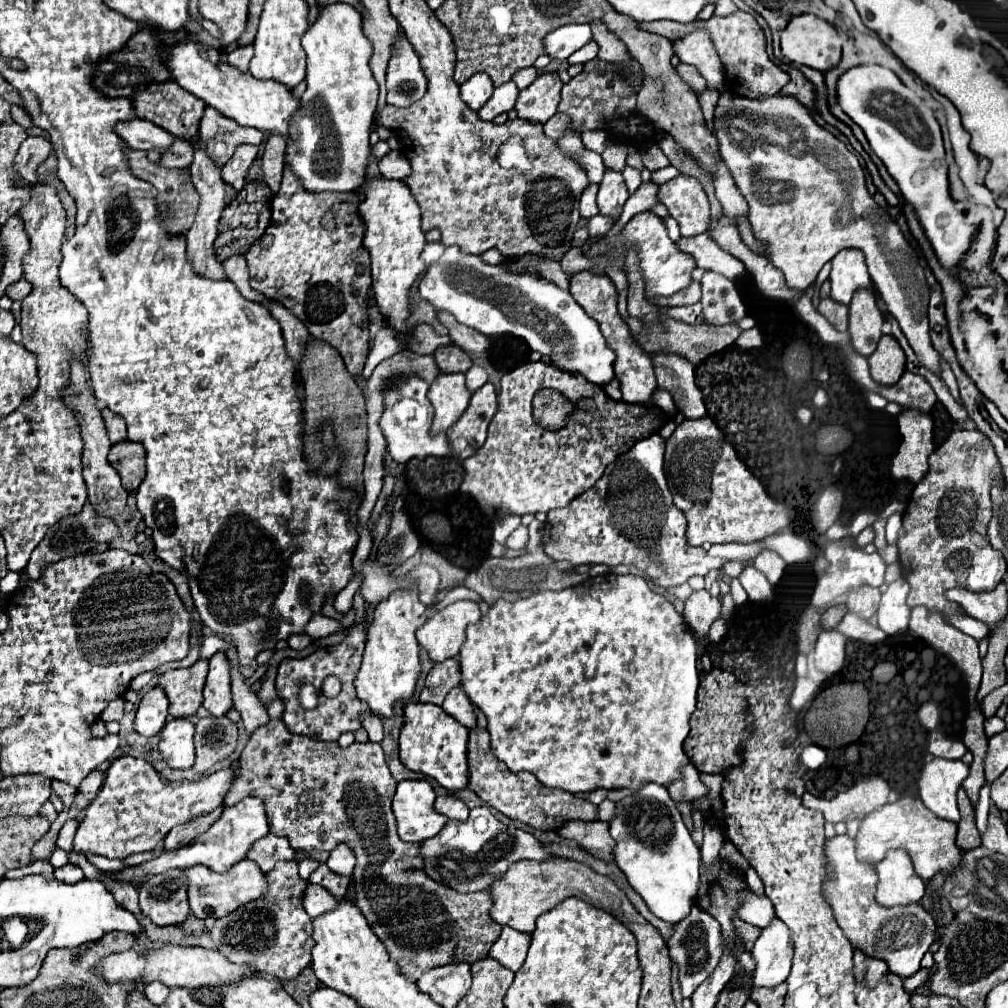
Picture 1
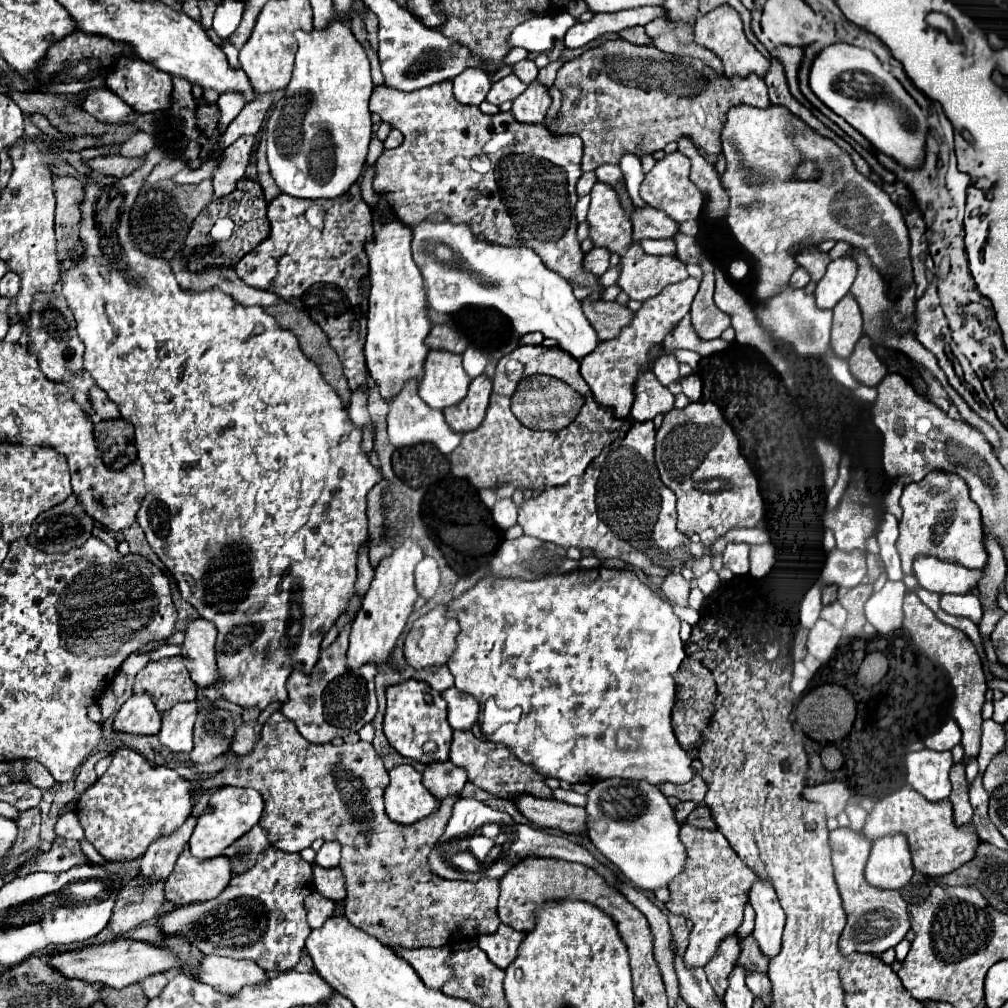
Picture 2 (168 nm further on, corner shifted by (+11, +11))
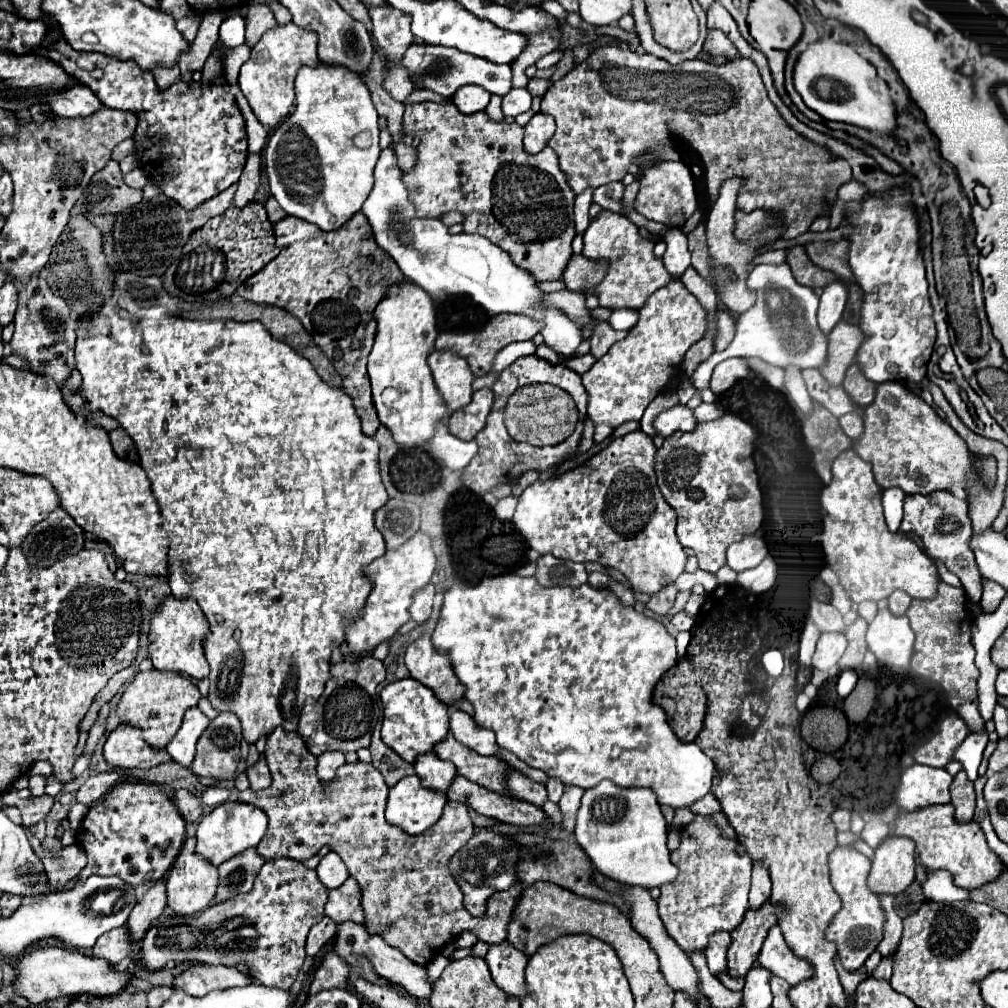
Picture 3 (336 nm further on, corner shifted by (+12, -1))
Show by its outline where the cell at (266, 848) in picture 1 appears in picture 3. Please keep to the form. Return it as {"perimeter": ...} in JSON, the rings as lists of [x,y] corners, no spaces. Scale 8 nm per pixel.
{"perimeter":[[[249,848],[237,858],[231,858],[229,862],[223,862],[219,866],[219,886],[217,894],[211,904],[225,902],[235,898],[237,894],[245,894],[253,888],[253,882],[261,870],[265,860],[255,852],[255,848]]]}

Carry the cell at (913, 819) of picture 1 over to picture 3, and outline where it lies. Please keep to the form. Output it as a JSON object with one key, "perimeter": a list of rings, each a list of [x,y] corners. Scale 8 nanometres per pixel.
{"perimeter":[[[951,804],[929,806],[923,810],[915,810],[915,812],[899,812],[893,834],[915,840],[919,862],[927,868],[927,872],[947,870],[953,874],[955,886],[959,886],[959,888],[975,890],[983,884],[997,880],[1001,876],[1001,872],[1005,872],[1003,862],[989,848],[981,826],[975,820],[957,822],[953,816]]]}

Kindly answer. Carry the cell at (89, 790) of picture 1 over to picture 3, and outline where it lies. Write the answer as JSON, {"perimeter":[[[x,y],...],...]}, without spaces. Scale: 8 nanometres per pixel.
{"perimeter":[[[109,770],[109,772],[103,772],[103,774],[95,774],[79,788],[75,798],[77,798],[77,802],[91,806],[93,802],[101,800],[111,790],[113,784],[119,784],[119,782],[121,782],[121,776],[115,770]]]}

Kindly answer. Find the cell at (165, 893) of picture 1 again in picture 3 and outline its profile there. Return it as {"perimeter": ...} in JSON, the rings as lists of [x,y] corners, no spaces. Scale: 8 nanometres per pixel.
{"perimeter":[[[121,926],[111,932],[105,932],[97,940],[97,944],[93,946],[93,956],[103,958],[109,964],[119,964],[123,958],[127,958],[131,954],[133,948],[135,948],[135,944],[131,942],[127,926]]]}

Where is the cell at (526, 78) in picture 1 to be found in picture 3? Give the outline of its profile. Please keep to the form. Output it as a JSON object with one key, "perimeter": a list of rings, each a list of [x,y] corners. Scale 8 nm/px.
{"perimeter":[[[531,78],[527,84],[527,90],[533,96],[543,96],[547,92],[547,88],[551,86],[551,80],[541,80],[541,78]]]}

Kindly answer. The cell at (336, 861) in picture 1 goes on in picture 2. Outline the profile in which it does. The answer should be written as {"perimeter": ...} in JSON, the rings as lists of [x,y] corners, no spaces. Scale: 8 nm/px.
{"perimeter":[[[324,842],[316,854],[316,864],[324,868],[334,868],[340,864],[340,842]]]}

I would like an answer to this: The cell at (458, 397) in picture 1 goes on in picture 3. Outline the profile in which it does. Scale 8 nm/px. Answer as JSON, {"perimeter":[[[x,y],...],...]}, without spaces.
{"perimeter":[[[433,350],[429,356],[429,366],[447,406],[451,410],[467,406],[473,394],[471,382],[475,378],[467,360],[451,350]]]}

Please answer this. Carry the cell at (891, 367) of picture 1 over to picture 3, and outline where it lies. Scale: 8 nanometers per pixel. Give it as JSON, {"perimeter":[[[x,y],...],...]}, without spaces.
{"perimeter":[[[857,364],[849,366],[847,376],[845,376],[845,380],[843,380],[843,390],[845,390],[845,392],[851,396],[851,400],[853,400],[857,406],[861,406],[861,408],[869,406],[869,404],[873,402],[873,398],[875,398],[875,384],[869,382],[869,380],[861,374],[861,370],[857,370]]]}

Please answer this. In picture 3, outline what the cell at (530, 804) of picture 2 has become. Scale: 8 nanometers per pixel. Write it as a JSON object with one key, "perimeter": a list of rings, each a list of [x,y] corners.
{"perimeter":[[[457,774],[453,778],[453,782],[447,790],[447,798],[473,808],[481,816],[493,818],[497,822],[513,824],[513,826],[531,826],[531,824],[549,822],[539,806],[487,790],[479,784],[473,784],[471,780],[467,780],[461,774]]]}

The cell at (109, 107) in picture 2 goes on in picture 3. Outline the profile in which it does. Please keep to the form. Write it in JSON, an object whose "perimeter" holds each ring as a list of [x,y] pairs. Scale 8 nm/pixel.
{"perimeter":[[[73,86],[61,94],[49,96],[49,106],[57,116],[77,118],[77,116],[91,116],[101,108],[99,98],[87,86]]]}

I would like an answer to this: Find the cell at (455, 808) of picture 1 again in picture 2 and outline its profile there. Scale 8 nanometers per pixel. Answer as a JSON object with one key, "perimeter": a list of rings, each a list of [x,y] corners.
{"perimeter":[[[452,762],[430,764],[424,770],[424,786],[434,798],[444,800],[446,796],[458,796],[466,784],[466,772]]]}

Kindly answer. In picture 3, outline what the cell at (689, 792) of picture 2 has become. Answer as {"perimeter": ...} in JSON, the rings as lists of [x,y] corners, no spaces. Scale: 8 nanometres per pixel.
{"perimeter":[[[707,794],[707,798],[701,798],[699,802],[695,802],[691,806],[691,812],[695,812],[695,814],[715,814],[715,812],[721,812],[721,804],[713,794]]]}

